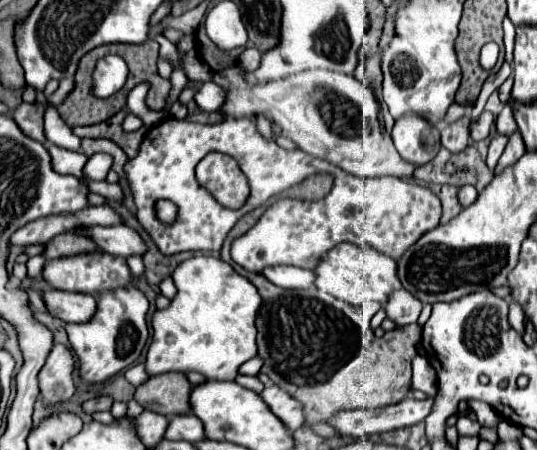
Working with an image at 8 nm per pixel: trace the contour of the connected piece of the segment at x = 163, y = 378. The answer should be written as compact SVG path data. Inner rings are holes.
M161 374L151 376L135 392L135 400L151 412L163 416L179 416L191 412L193 384L185 374Z

